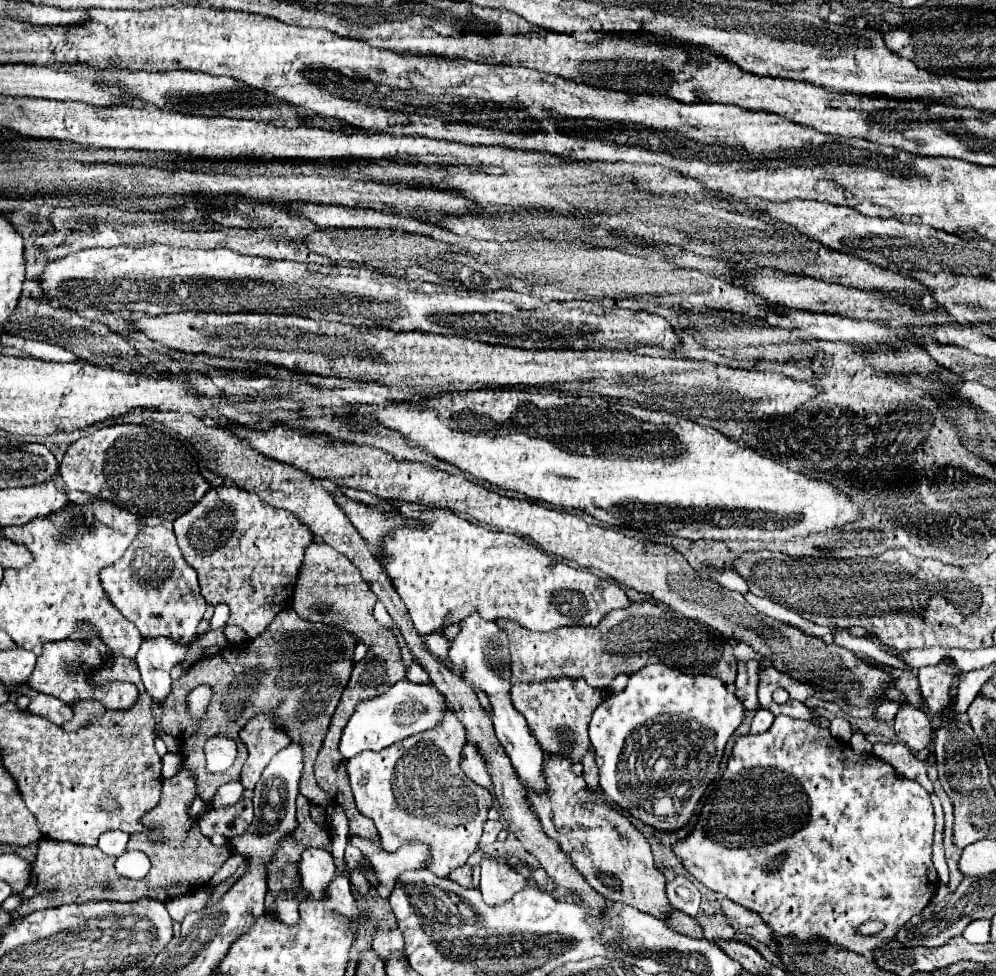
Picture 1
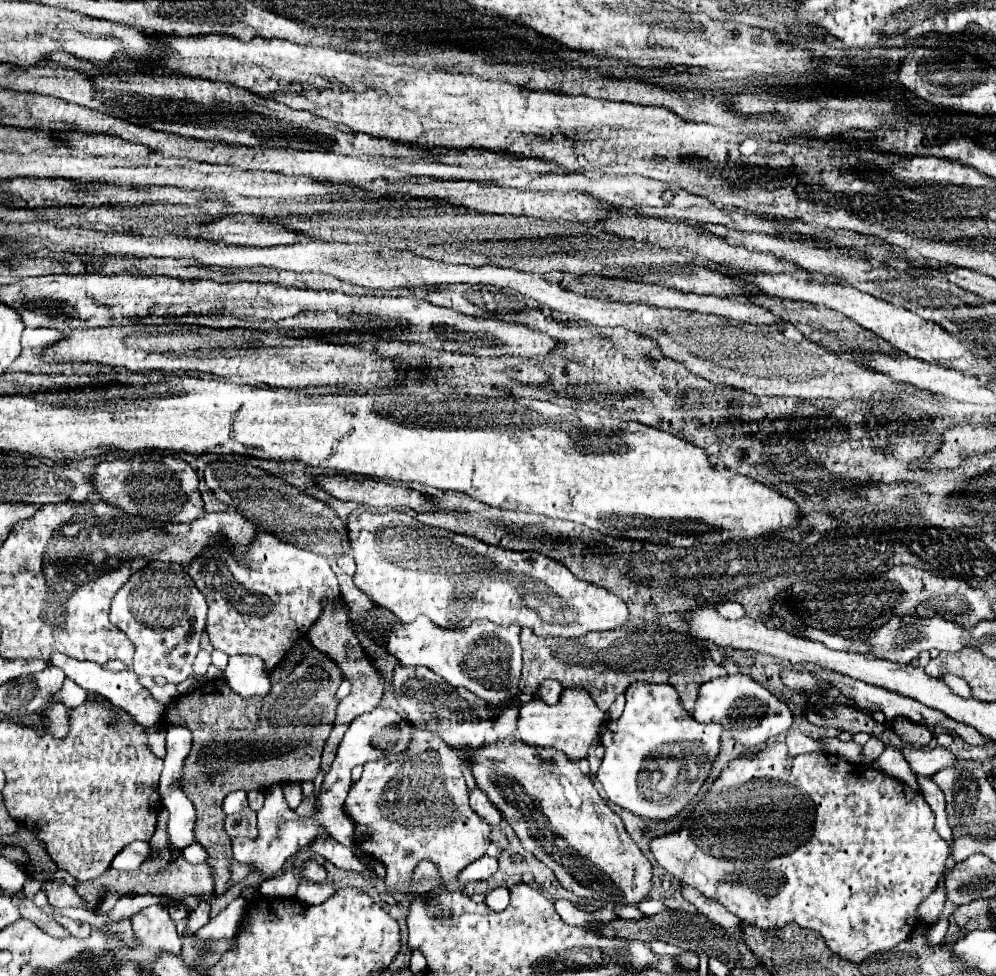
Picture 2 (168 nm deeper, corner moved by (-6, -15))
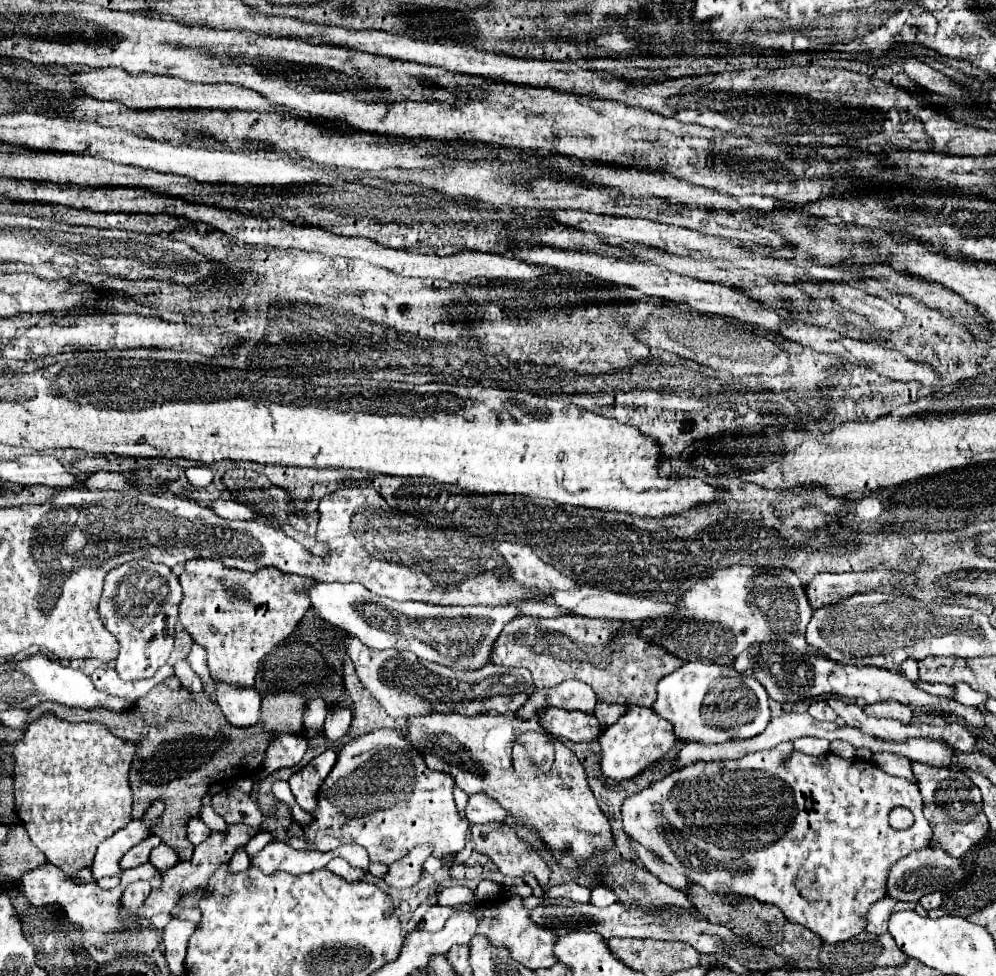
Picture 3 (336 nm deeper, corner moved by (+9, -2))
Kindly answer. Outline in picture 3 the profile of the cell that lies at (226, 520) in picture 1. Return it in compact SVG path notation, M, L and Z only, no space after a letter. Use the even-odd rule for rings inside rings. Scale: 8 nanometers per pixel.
M190 559L180 575L180 585L184 589L184 599L180 603L180 623L208 651L208 667L212 677L220 677L228 683L254 685L258 665L266 653L270 653L278 643L282 643L300 623L310 607L308 587L318 581L312 577L302 577L294 573L284 573L278 567L260 567L254 573L224 567L216 559Z

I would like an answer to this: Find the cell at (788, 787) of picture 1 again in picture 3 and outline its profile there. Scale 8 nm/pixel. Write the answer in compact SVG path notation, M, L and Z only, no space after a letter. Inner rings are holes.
M780 743L768 751L756 751L756 753L748 753L742 759L736 761L698 761L692 765L682 767L680 771L652 783L648 789L628 797L622 805L622 825L624 831L630 835L630 839L638 841L640 845L644 845L648 851L652 851L654 855L658 855L662 861L670 863L672 867L676 867L680 873L684 873L688 877L688 881L704 887L706 891L714 891L720 895L728 895L734 899L746 899L746 897L754 897L762 903L770 903L776 905L790 921L800 923L804 927L808 927L810 931L814 931L824 943L840 943L840 941L848 941L852 937L856 937L858 933L864 931L864 927L868 925L866 913L868 909L886 897L886 881L888 881L888 873L890 869L906 855L910 855L912 851L920 851L920 849L930 849L932 847L932 827L926 823L924 815L922 815L922 795L920 789L912 783L908 783L906 779L900 777L892 777L884 771L880 771L880 767L876 767L872 761L854 757L854 759L842 759L834 753L824 753L820 757L810 757L804 755L800 751L794 751L792 743ZM894 807L908 807L914 813L914 827L906 829L906 831L896 831L890 827L888 823L888 813Z

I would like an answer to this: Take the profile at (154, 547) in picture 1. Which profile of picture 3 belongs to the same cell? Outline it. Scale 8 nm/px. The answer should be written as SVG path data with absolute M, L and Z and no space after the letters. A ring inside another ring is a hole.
M136 559L112 569L106 575L98 613L106 629L112 631L120 643L116 671L122 679L148 679L168 661L174 649L180 601L182 587L178 577L162 563Z

